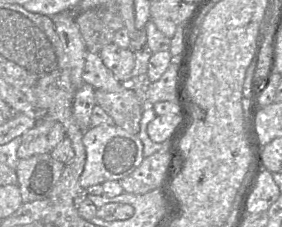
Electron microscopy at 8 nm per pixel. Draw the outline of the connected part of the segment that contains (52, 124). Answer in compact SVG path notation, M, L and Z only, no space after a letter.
M54 119L38 120L38 123L22 135L17 155L26 159L36 154L51 153L66 137L63 125Z

